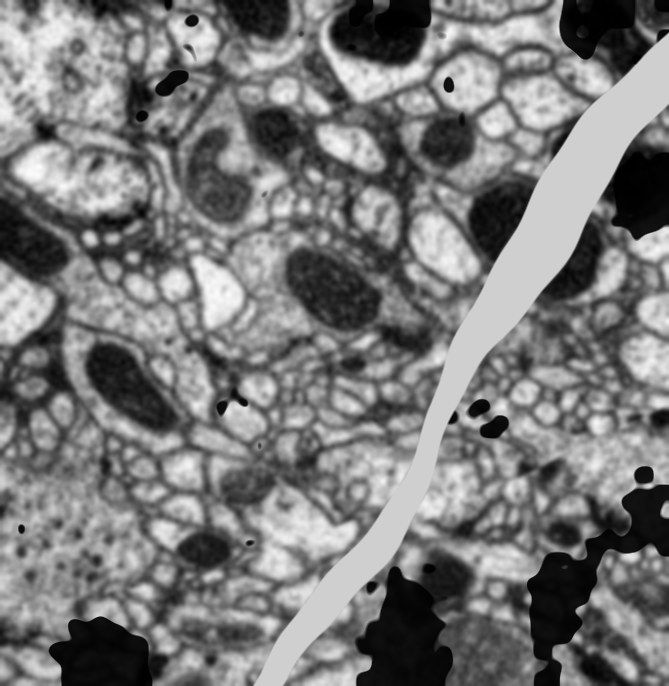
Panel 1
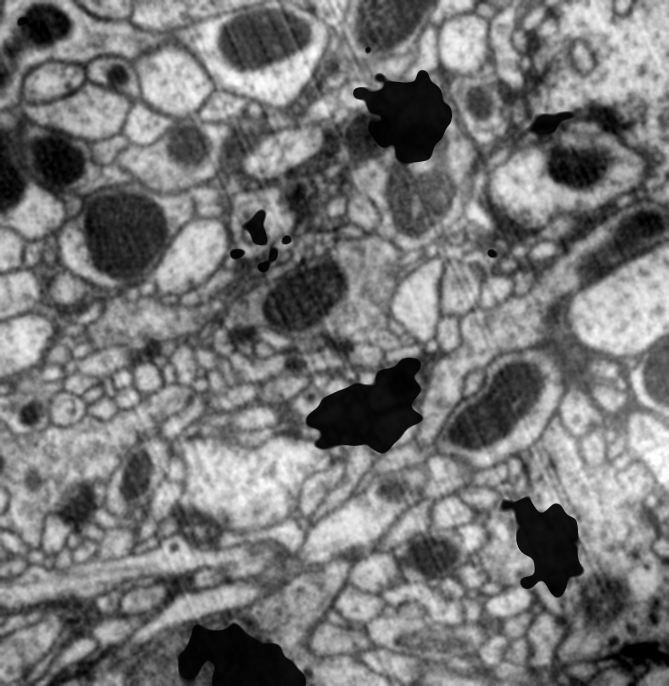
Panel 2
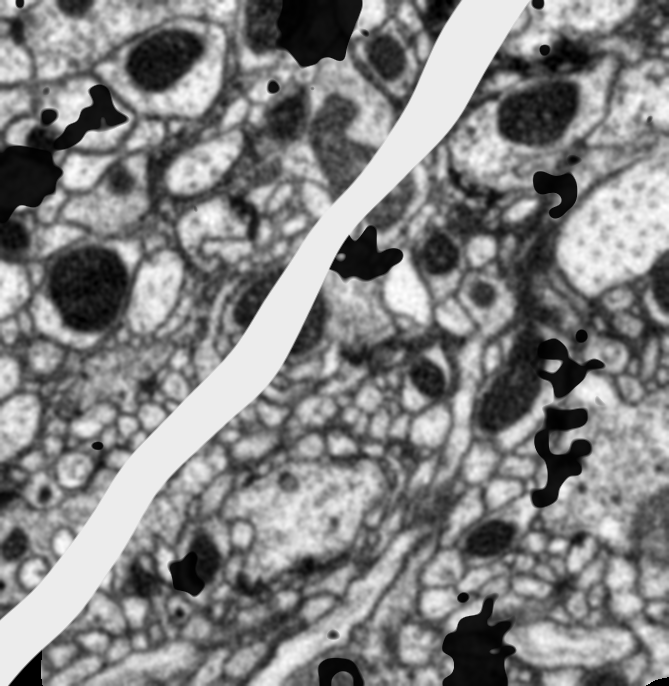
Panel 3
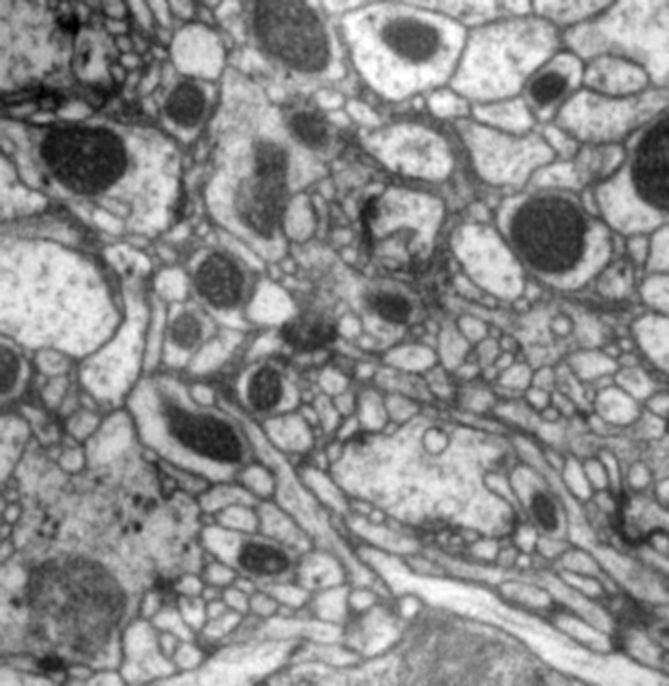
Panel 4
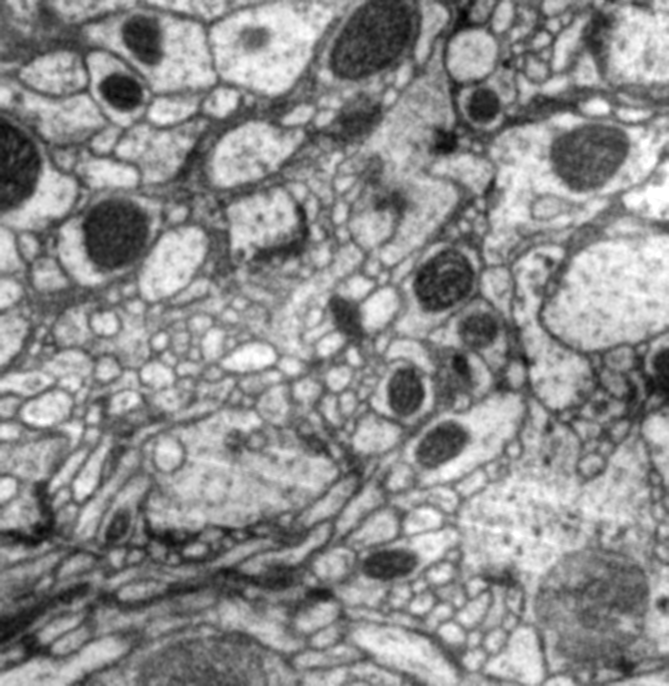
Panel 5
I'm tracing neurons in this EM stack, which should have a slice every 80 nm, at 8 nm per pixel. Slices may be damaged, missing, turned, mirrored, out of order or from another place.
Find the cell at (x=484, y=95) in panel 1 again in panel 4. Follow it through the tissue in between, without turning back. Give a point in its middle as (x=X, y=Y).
(x=500, y=58)

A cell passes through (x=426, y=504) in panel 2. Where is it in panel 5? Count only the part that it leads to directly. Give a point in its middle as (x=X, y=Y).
(x=382, y=525)

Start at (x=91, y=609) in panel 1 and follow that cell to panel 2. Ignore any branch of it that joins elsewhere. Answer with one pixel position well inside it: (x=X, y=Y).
(x=545, y=631)

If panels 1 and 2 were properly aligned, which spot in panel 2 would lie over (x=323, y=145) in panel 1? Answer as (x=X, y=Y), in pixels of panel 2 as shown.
(x=322, y=149)

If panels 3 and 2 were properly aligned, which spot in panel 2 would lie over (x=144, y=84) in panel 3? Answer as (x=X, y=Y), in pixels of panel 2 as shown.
(x=235, y=57)

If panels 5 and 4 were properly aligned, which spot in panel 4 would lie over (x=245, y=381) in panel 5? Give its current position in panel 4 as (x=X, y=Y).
(x=423, y=381)

